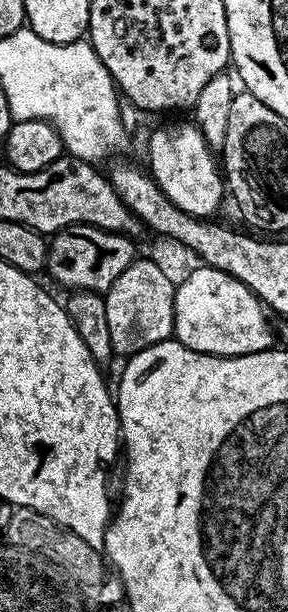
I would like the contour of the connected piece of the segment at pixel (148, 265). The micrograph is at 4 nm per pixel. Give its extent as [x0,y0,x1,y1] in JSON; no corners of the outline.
[105,258,176,357]

